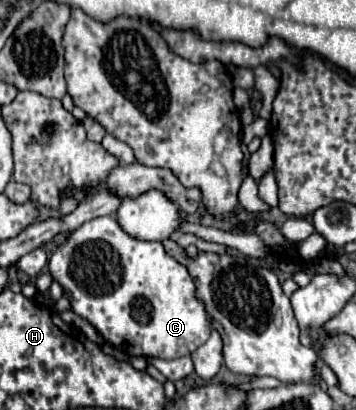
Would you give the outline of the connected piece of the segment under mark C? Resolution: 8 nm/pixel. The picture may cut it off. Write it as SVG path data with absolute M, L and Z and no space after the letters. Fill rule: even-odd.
M96 217L72 231L52 253L48 269L70 299L72 311L86 319L108 343L128 355L174 359L194 353L210 337L210 317L196 297L188 269L170 257L160 241L130 237L112 217Z

